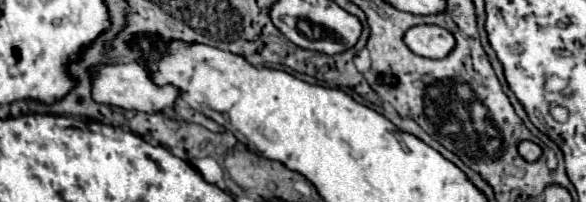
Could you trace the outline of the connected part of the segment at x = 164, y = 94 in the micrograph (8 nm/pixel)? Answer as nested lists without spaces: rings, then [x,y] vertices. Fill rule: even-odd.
[[[138,62],[100,64],[100,66],[92,66],[90,74],[92,74],[92,100],[100,104],[112,104],[126,110],[142,110],[154,114],[166,106],[172,108],[178,98],[178,90],[174,90],[174,86],[158,86],[150,82],[150,72]]]

